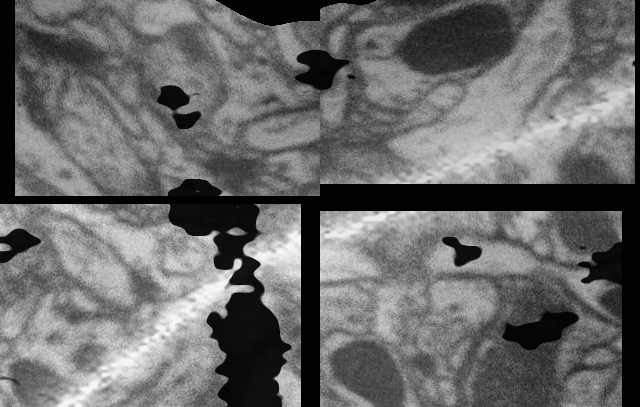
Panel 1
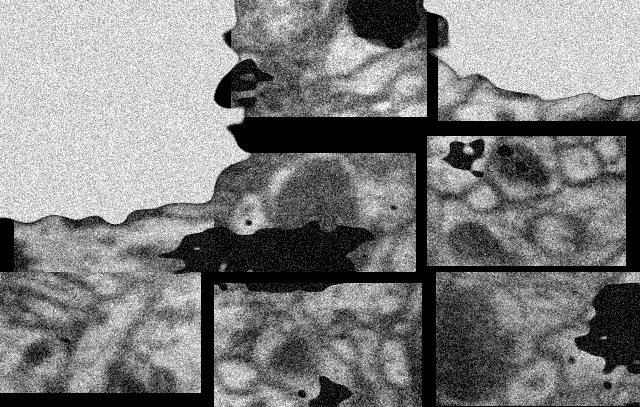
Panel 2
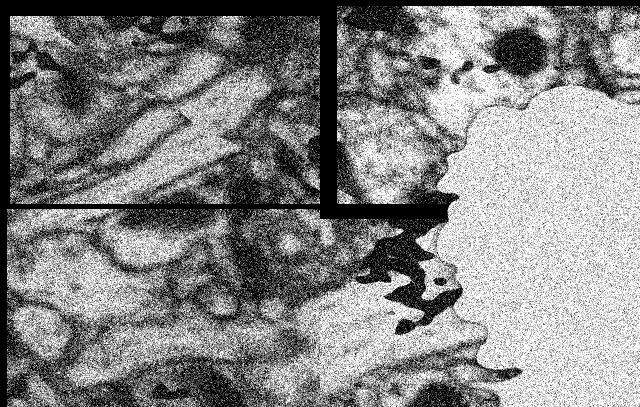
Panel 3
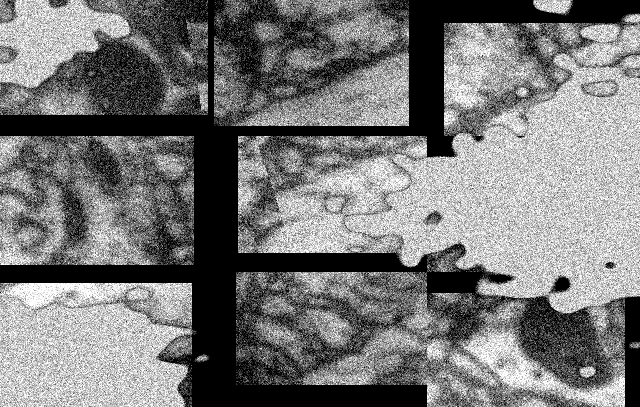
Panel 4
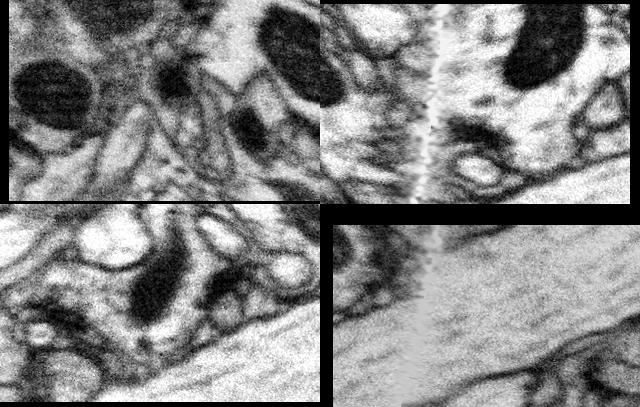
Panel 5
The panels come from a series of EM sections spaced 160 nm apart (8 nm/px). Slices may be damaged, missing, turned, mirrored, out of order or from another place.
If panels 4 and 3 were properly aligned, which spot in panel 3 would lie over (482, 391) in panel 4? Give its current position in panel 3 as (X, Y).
(214, 94)

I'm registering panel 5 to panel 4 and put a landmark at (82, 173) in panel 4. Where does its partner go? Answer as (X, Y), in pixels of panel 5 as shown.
(244, 171)

